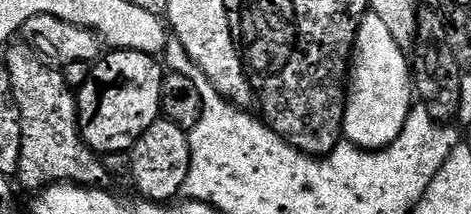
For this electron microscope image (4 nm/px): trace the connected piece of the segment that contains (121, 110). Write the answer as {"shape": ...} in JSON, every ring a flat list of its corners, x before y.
{"shape":[[119,49,104,54,90,68,87,83,76,94,81,138,98,155,132,150,134,143,161,116,163,65,156,56]]}

